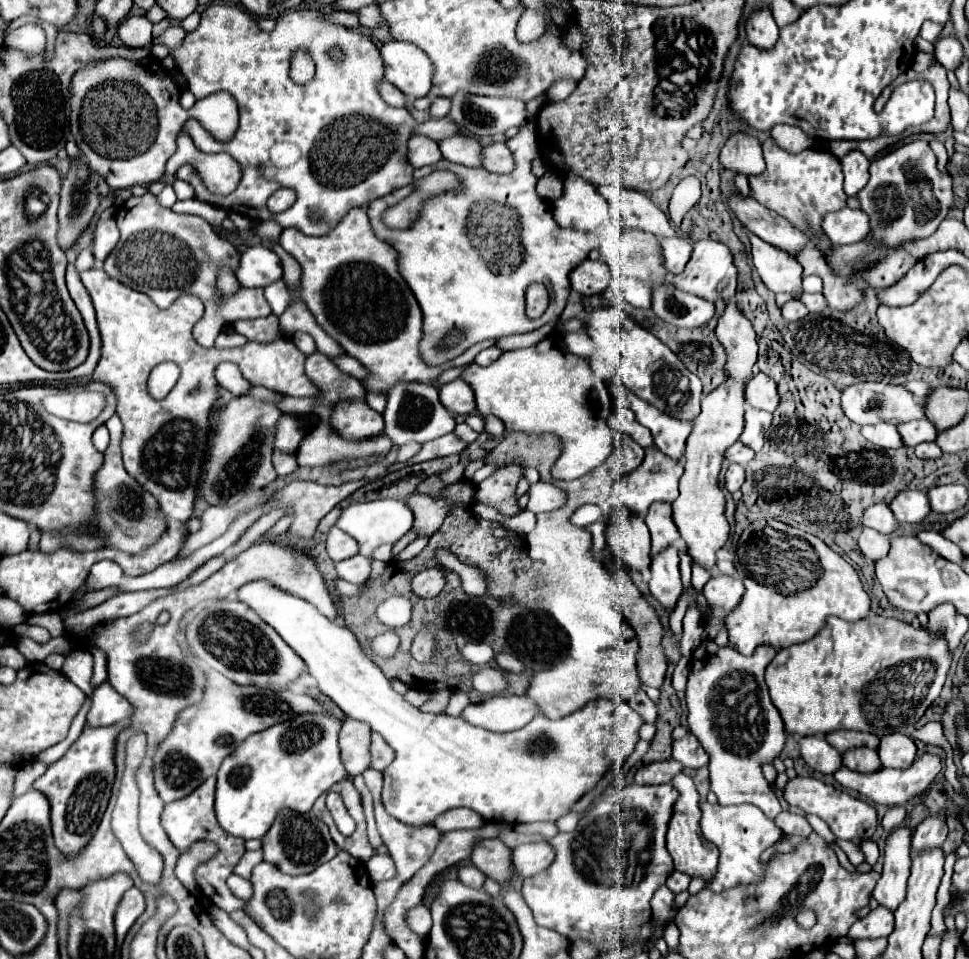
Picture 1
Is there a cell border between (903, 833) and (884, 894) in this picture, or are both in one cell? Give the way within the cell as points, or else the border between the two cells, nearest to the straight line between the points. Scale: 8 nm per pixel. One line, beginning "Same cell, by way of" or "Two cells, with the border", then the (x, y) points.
Same cell, by way of (897, 885)

